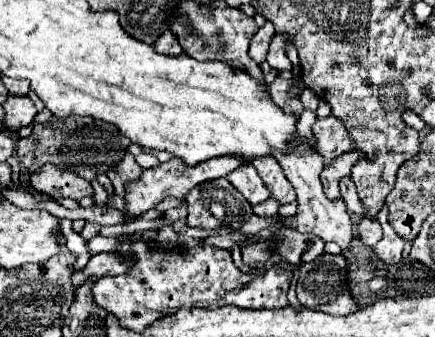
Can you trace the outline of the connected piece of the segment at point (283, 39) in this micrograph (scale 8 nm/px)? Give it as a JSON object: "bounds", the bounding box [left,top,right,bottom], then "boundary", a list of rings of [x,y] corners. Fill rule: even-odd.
{"bounds":[267,34,293,72],"boundary":[[[277,34],[273,38],[269,54],[267,54],[267,62],[271,64],[271,68],[276,69],[278,72],[293,69],[292,63],[287,57],[287,47],[292,45],[293,43],[289,40],[289,34]]]}

